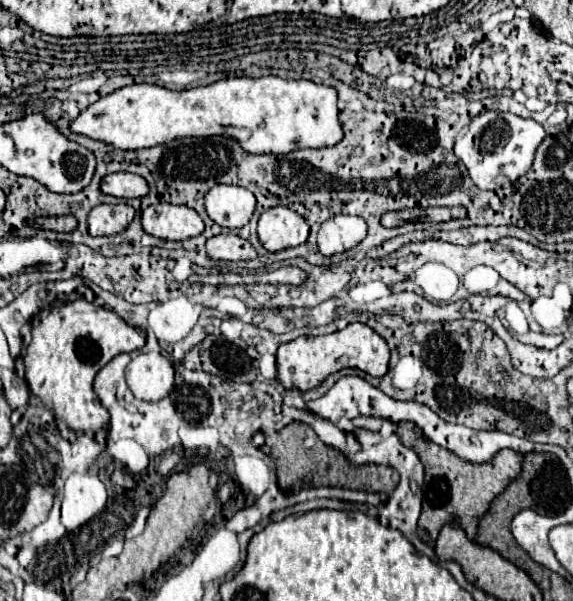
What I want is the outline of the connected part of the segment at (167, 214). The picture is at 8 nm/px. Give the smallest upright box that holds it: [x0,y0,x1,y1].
[142,203,204,241]

